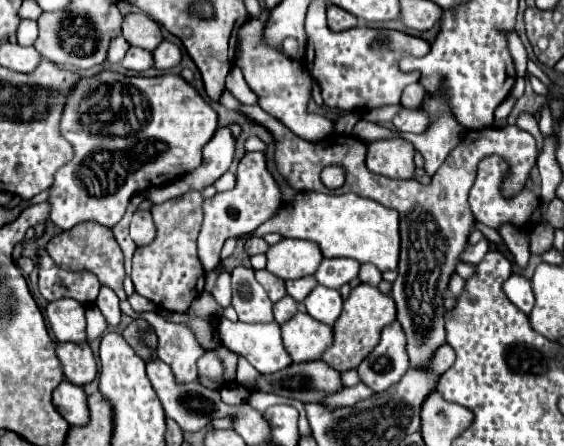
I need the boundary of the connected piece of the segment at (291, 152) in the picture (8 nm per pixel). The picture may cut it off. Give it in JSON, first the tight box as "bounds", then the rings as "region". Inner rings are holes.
{"bounds":[237,105,537,367],"region":[[[241,105],[237,109],[249,121],[265,127],[275,139],[275,165],[283,179],[297,191],[317,191],[317,193],[357,193],[379,201],[381,205],[395,209],[399,213],[399,235],[401,235],[401,255],[397,267],[397,279],[393,281],[391,297],[397,307],[397,321],[401,323],[407,335],[407,355],[411,367],[423,367],[437,347],[445,343],[445,321],[443,321],[443,293],[447,289],[449,277],[455,271],[461,251],[467,247],[469,231],[475,225],[475,217],[469,209],[467,195],[477,175],[477,165],[487,155],[501,155],[509,167],[509,187],[503,191],[513,195],[521,191],[523,179],[529,177],[531,167],[537,161],[537,147],[533,135],[519,129],[517,125],[507,125],[501,129],[481,129],[465,131],[461,143],[449,153],[445,163],[439,167],[437,175],[429,185],[423,185],[415,179],[397,180],[375,175],[365,167],[365,143],[347,135],[329,135],[323,141],[305,141],[291,133],[283,123],[277,123],[275,117],[267,115],[259,105]],[[327,165],[343,165],[347,171],[347,181],[341,189],[329,191],[321,183],[321,171]]]}

